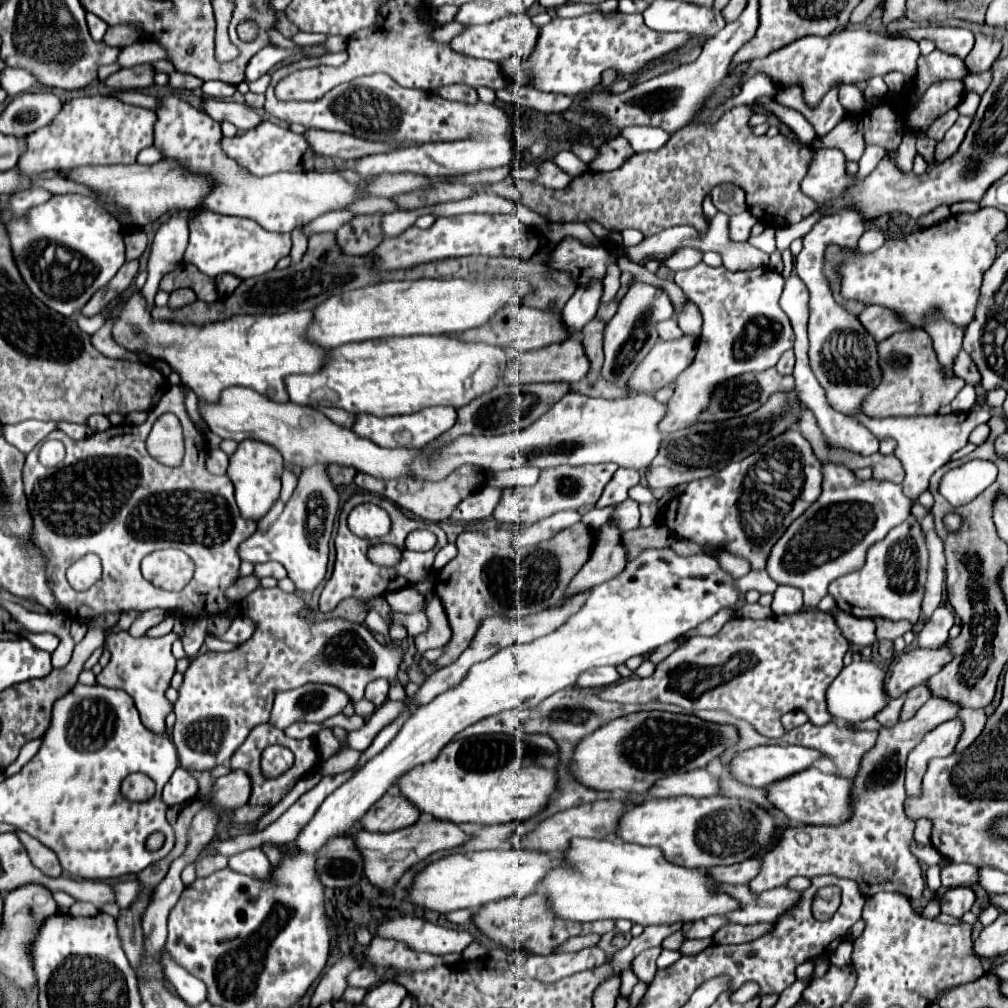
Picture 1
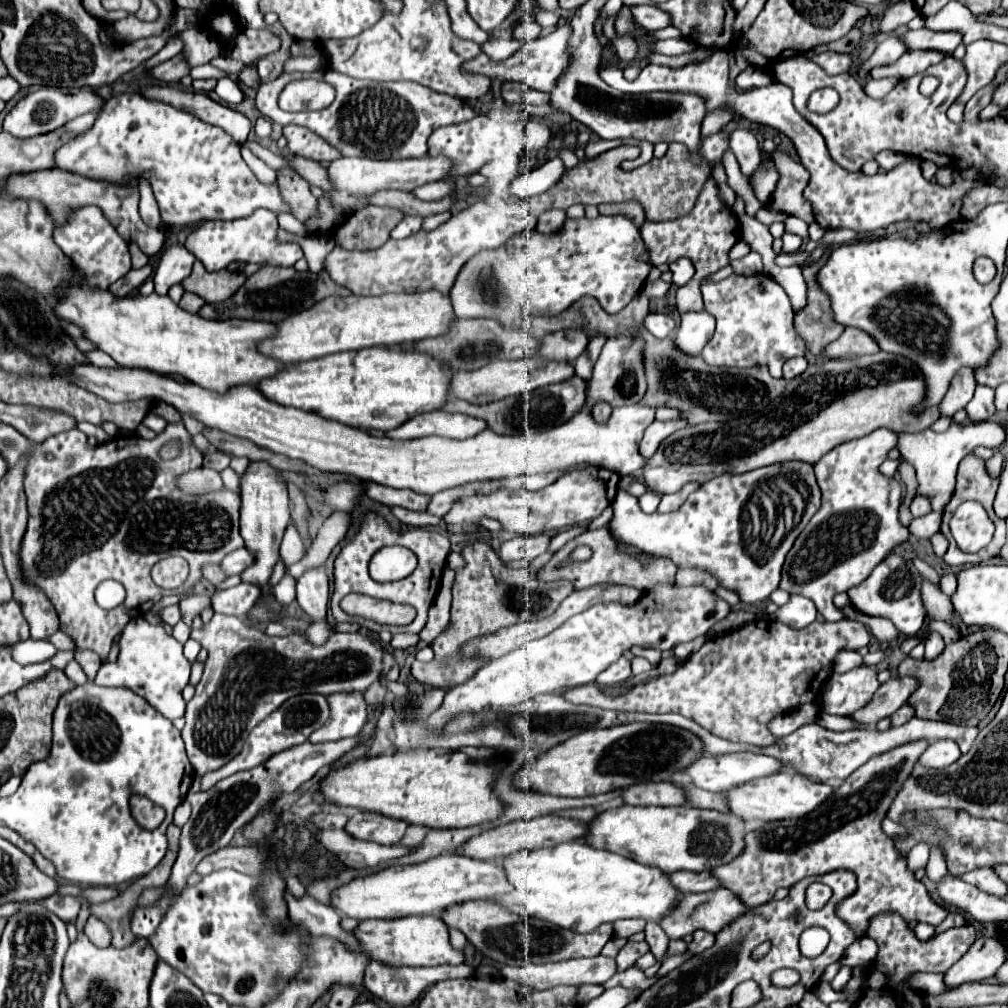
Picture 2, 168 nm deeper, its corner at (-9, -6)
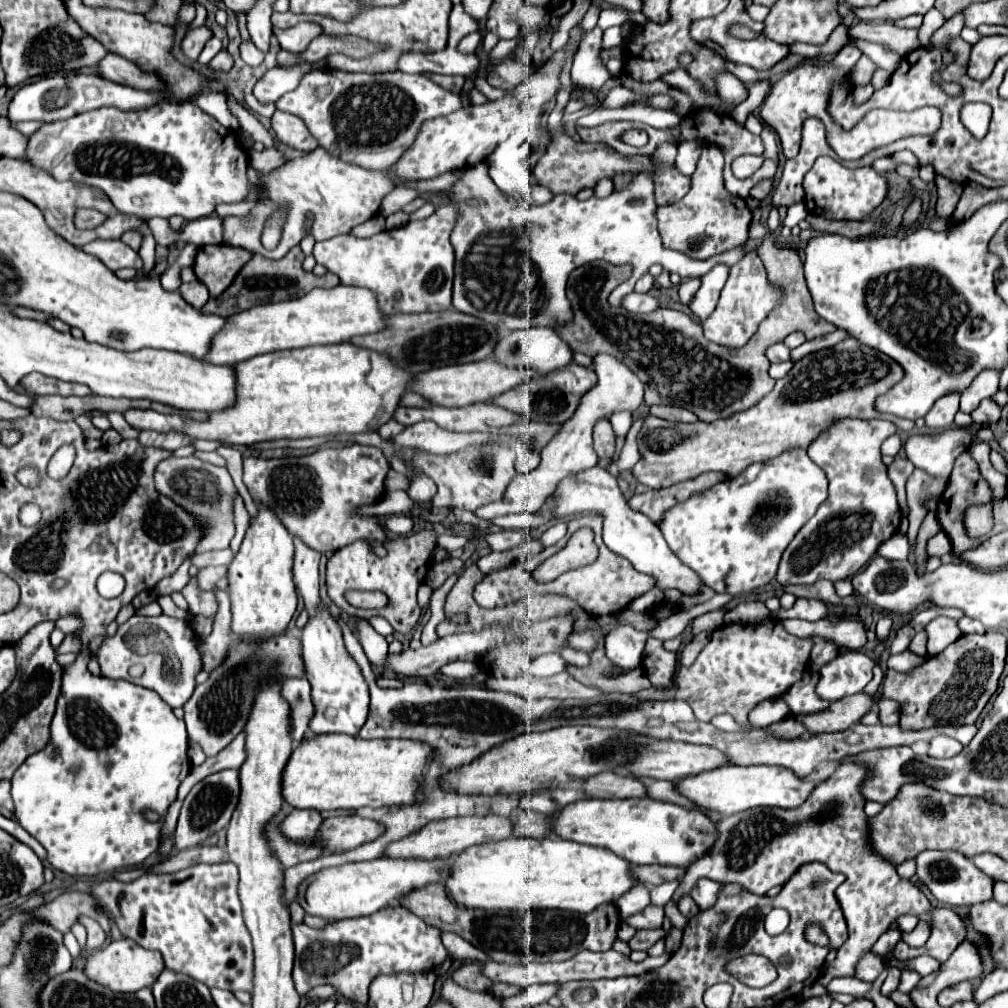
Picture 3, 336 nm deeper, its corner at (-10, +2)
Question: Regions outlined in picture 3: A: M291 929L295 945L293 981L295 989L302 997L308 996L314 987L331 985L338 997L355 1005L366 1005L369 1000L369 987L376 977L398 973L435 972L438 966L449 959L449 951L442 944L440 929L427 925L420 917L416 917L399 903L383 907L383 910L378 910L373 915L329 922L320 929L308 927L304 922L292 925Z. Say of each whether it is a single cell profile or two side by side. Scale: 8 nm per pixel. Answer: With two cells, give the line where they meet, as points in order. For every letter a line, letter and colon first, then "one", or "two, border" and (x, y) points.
A: one

